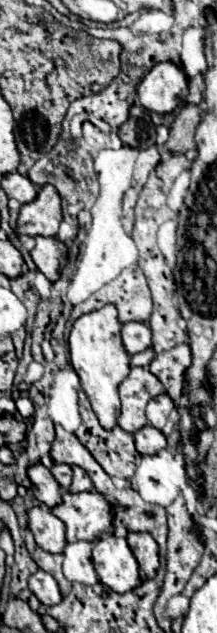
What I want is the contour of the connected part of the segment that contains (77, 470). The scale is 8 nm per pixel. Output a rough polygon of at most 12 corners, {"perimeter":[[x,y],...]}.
{"perimeter":[[74,466],[70,492],[92,490],[92,480],[88,474]]}

